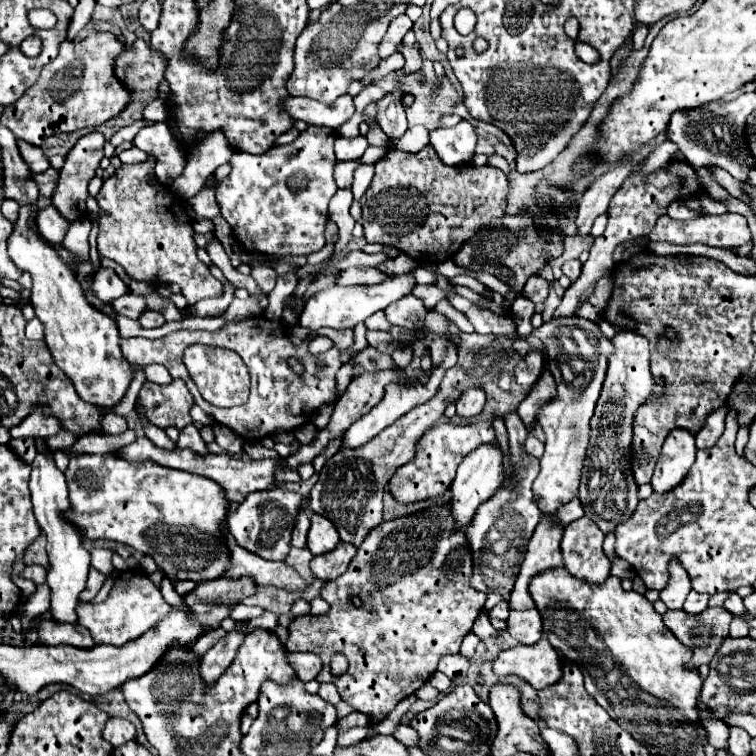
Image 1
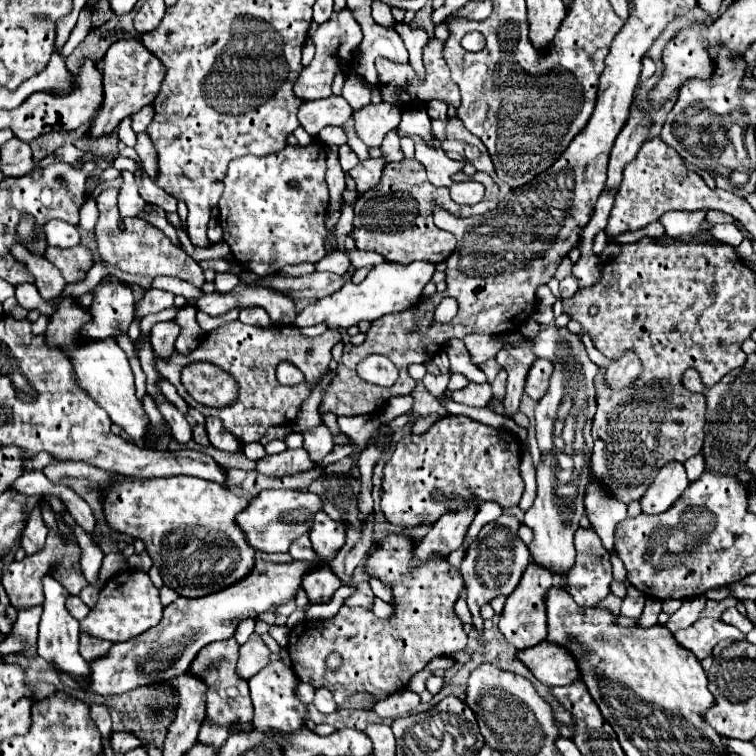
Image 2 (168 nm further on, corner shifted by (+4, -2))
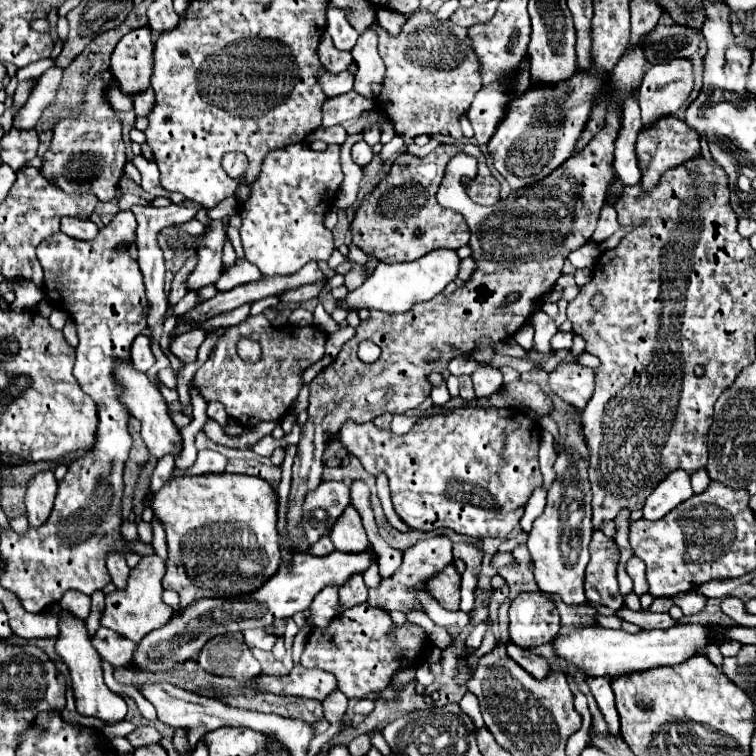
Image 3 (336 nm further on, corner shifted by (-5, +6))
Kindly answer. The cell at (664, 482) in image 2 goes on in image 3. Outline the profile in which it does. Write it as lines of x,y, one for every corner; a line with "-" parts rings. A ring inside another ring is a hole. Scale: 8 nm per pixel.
684,471
670,473
664,481
658,483
658,487
652,491
652,495
646,499
642,513
648,521
658,521
672,509
676,509
680,503
692,497
690,489
690,477

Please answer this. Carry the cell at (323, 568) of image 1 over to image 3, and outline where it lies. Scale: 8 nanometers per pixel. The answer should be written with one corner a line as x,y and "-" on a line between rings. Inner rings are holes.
324,589
324,593
316,595
316,601
310,605
310,617
308,625
310,627
328,627
330,621
338,615
338,589

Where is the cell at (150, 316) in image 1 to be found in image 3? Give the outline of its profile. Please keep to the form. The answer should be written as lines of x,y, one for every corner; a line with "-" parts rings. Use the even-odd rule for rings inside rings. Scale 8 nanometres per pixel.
250,303
238,307
238,309
232,309
228,313
222,313
210,321
206,321
204,325
200,325
202,329
216,329
216,327
230,327
230,325
238,325
242,321
246,321
246,317
250,315

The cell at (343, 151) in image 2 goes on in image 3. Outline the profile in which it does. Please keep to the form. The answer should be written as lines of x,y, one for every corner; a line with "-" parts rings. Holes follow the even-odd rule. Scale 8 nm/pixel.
358,141
352,147
352,159
354,159
356,165
364,167
364,165
368,165
368,161
372,161
372,157
374,157
374,153
372,153
372,149
364,141

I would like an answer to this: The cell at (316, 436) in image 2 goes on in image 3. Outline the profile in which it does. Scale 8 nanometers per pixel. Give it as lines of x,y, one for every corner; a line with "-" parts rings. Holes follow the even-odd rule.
464,407
450,413
440,413
434,417
418,419
410,433
394,435
392,431
378,429
374,423
364,425
344,425
334,437
344,443
344,447
360,459
364,469
378,477
384,473
390,483
394,511
412,529
436,531
452,529
468,537
500,537
506,539
508,533
518,525
524,515
526,501
532,491
542,487
542,473
538,465
538,445
540,445
540,423
532,419
526,411
508,409
480,409

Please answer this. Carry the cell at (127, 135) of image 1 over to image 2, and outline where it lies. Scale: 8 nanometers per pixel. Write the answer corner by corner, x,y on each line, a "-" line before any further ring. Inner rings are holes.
147,105
147,107
143,107
139,113
135,113
133,117
133,131
135,133
141,133
141,131
145,131
147,129
147,125
153,121
153,107
151,105

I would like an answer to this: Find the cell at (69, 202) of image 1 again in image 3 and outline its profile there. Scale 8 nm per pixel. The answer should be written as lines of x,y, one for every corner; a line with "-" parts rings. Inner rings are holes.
140,27
126,33
114,53
110,69
116,73
116,81
120,81
120,91
128,97
150,87
152,77
152,29

